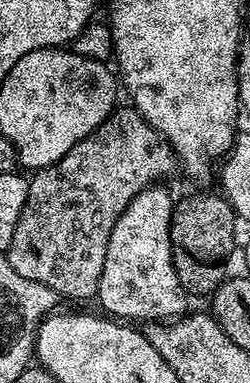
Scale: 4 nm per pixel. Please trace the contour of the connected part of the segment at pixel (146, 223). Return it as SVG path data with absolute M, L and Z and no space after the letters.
M165 186L145 187L130 202L128 209L120 213L108 241L96 303L103 307L101 310L107 316L119 321L173 321L188 311L188 295L176 277L174 246L170 240L170 222L176 199L162 187Z

